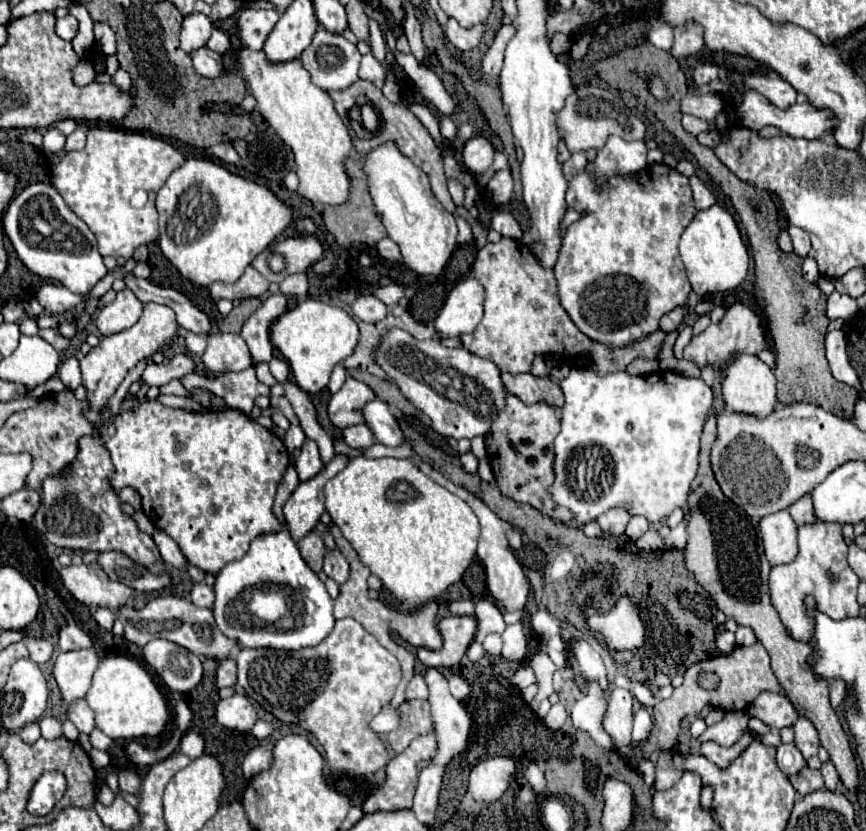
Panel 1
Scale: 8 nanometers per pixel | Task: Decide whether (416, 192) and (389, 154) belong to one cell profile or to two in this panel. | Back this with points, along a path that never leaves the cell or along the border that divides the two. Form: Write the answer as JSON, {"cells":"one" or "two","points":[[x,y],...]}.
{"cells":"one","points":[[407,185]]}

